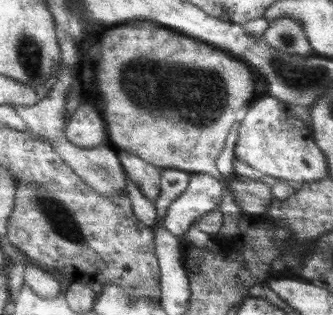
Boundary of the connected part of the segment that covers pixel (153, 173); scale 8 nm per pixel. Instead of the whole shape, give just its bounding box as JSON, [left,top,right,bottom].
[115,149,160,203]

